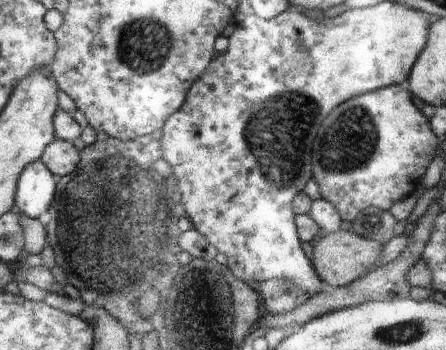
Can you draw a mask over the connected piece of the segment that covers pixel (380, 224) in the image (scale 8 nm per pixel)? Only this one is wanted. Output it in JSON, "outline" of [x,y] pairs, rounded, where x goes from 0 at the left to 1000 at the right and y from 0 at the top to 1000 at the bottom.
{"outline":[[[821,594],[800,611],[789,634],[789,654],[807,677],[865,700],[883,677],[883,651],[892,634],[872,603],[848,594]]]}

